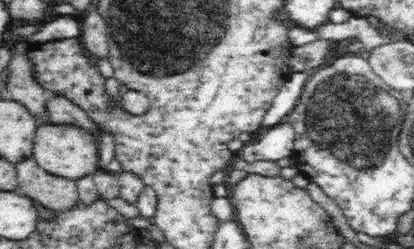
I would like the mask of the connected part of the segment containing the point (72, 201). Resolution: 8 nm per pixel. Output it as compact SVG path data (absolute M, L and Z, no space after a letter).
M33 158L18 163L16 170L19 194L51 209L55 215L73 210L80 202L76 182L48 174Z

